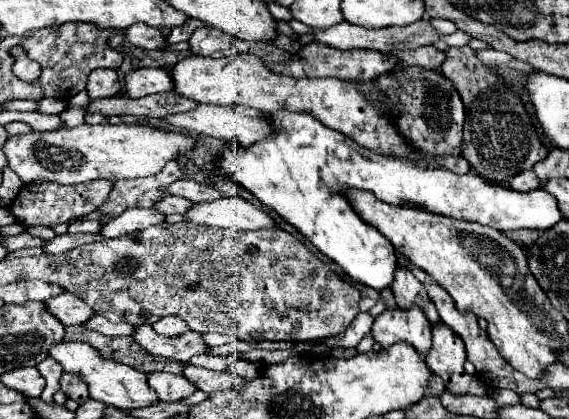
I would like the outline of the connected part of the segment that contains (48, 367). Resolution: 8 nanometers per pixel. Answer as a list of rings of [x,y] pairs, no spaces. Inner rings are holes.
[[[48,357],[46,361],[38,363],[38,371],[46,379],[46,387],[44,387],[42,395],[40,395],[40,399],[46,401],[46,403],[52,403],[52,395],[60,389],[58,379],[62,375],[62,365],[58,365],[58,361],[54,361],[52,357]]]

